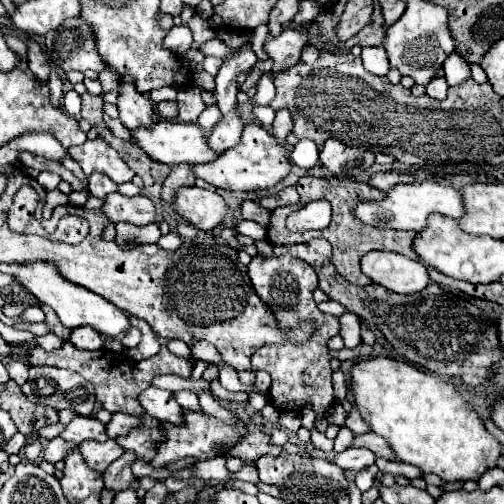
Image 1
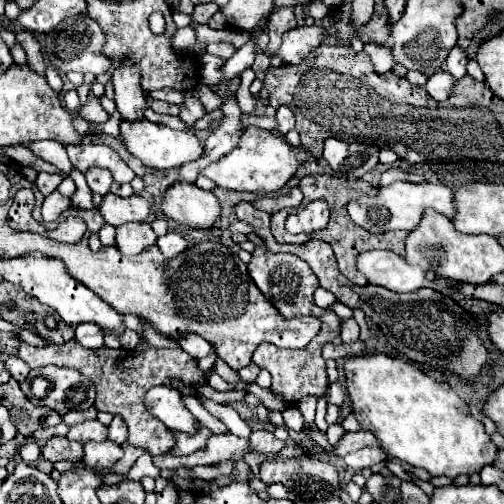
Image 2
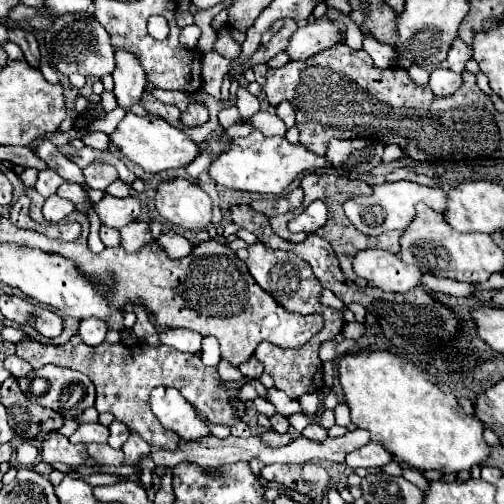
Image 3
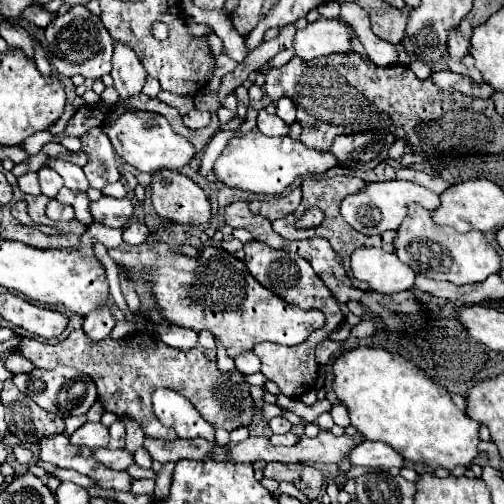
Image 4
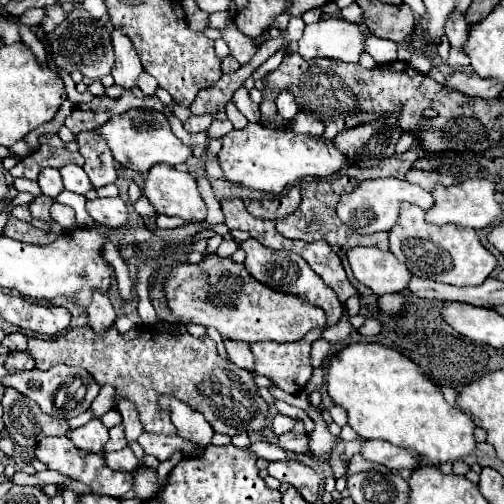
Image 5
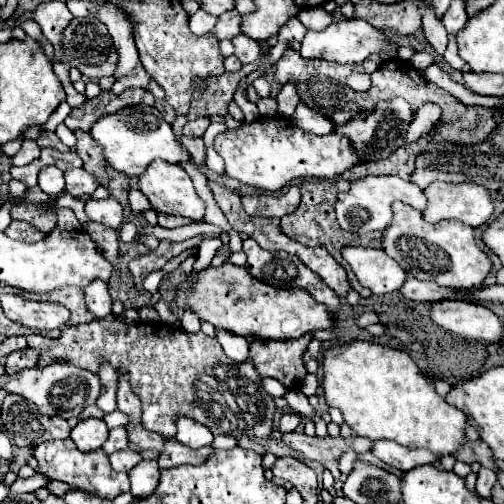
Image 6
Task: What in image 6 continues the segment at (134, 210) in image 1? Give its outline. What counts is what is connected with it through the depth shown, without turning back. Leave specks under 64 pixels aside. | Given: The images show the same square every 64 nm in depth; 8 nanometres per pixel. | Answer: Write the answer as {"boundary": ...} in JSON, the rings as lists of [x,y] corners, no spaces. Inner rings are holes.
{"boundary":[[[104,198],[104,200],[88,200],[86,202],[86,216],[94,222],[100,222],[108,228],[118,230],[124,214],[122,214],[122,206],[114,200],[114,198]]]}

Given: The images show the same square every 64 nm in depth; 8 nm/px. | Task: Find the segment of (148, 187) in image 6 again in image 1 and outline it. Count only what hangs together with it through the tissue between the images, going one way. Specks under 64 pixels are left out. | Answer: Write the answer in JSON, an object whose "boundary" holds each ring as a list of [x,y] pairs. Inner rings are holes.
{"boundary":[[[198,186],[180,188],[172,206],[180,218],[200,230],[216,228],[228,212],[228,206],[220,194]]]}

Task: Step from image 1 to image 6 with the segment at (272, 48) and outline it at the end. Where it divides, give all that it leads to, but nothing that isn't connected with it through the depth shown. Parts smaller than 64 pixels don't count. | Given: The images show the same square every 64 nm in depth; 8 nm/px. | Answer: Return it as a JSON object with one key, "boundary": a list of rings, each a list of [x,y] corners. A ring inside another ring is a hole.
{"boundary":[[[340,20],[340,22],[332,22],[322,32],[308,30],[300,48],[300,54],[304,58],[322,58],[322,60],[332,60],[340,64],[362,64],[368,56],[380,54],[380,52],[386,52],[386,58],[392,60],[396,58],[398,46],[382,30],[370,26],[366,20]]]}

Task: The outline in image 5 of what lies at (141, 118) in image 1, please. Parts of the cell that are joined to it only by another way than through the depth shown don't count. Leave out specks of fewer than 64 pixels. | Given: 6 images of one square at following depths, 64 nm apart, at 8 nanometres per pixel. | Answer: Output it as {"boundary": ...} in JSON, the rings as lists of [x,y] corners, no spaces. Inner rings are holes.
{"boundary":[[[112,30],[112,44],[114,44],[114,52],[116,52],[112,76],[114,76],[116,84],[124,86],[126,90],[134,88],[138,74],[144,70],[140,64],[140,56],[134,50],[130,38],[122,30]]]}

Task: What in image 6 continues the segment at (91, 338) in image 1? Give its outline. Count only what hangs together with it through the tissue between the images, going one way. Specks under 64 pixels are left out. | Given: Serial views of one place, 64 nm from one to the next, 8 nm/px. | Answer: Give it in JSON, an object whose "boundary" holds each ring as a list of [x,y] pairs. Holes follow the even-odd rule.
{"boundary":[[[92,280],[86,288],[86,306],[94,314],[94,318],[104,318],[112,314],[112,298],[108,292],[108,282],[104,280]]]}

